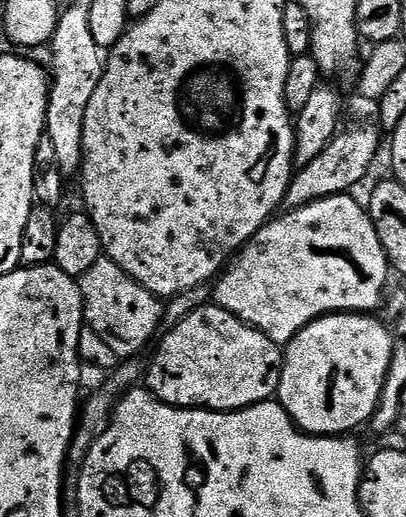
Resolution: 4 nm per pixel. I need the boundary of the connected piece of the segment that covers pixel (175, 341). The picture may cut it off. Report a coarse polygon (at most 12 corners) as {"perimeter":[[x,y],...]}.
{"perimeter":[[215,304],[146,366],[159,402],[245,410],[277,397],[284,351]]}

